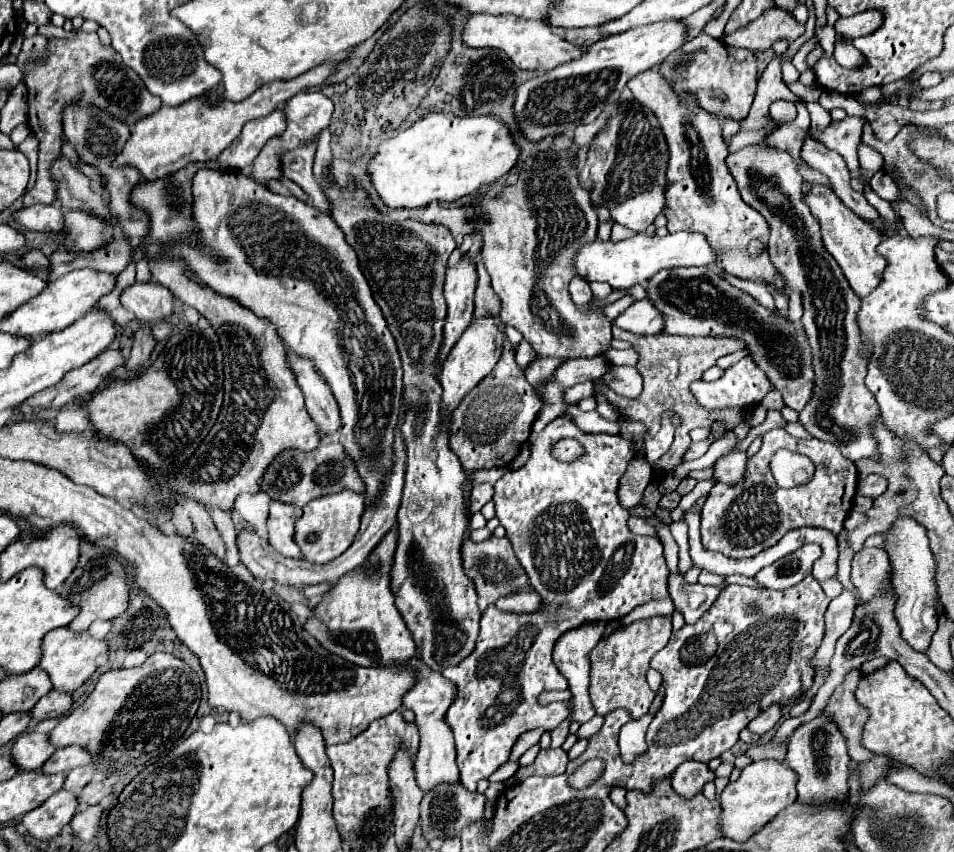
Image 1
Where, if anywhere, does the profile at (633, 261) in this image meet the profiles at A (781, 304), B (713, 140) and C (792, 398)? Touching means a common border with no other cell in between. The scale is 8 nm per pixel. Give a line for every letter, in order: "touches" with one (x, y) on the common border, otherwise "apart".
A: apart
B: touches (703, 236)
C: touches (679, 267)

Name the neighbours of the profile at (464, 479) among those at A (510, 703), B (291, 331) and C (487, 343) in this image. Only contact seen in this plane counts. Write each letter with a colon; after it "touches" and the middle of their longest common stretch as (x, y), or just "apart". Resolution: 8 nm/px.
A: touches (473, 647)
B: touches (380, 309)
C: touches (442, 392)

